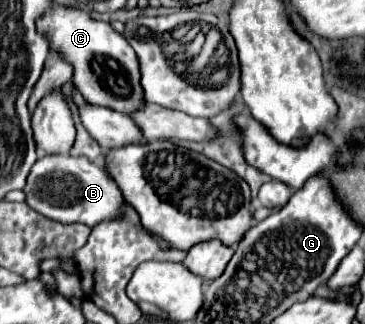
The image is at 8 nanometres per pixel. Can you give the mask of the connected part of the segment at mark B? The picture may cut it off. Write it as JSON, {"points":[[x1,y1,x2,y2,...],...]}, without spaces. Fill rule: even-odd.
{"points":[[45,155,37,159,29,171,23,193,25,203,43,217,61,223,85,223,89,227,105,219,119,217,123,205,123,195,119,193,119,187,109,179,109,175,99,165,81,155]]}

